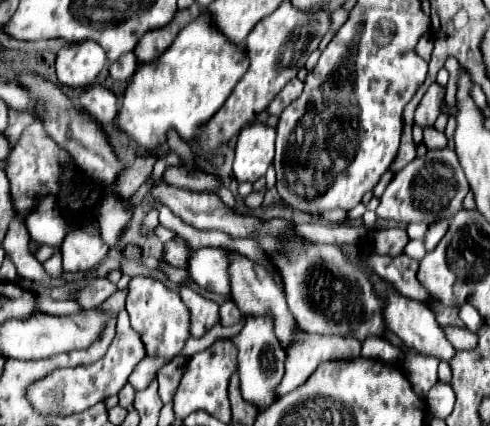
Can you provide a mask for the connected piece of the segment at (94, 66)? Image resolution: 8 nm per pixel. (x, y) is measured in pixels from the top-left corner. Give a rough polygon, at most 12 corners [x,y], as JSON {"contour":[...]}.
{"contour":[[67,45],[57,53],[65,87],[95,83],[107,57],[99,45]]}

